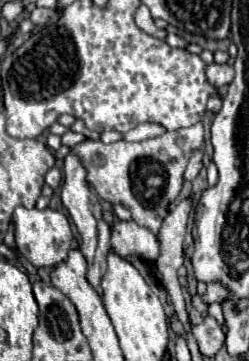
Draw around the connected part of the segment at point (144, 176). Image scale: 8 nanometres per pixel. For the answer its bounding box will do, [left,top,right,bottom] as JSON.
[72,124,204,234]

